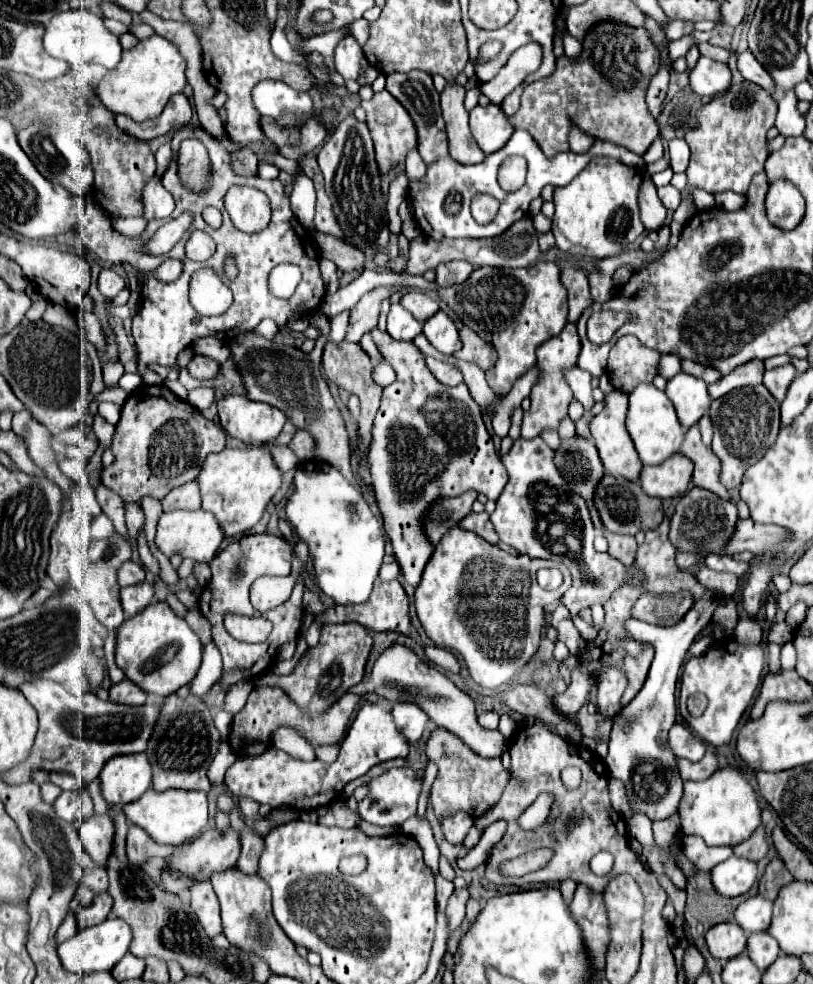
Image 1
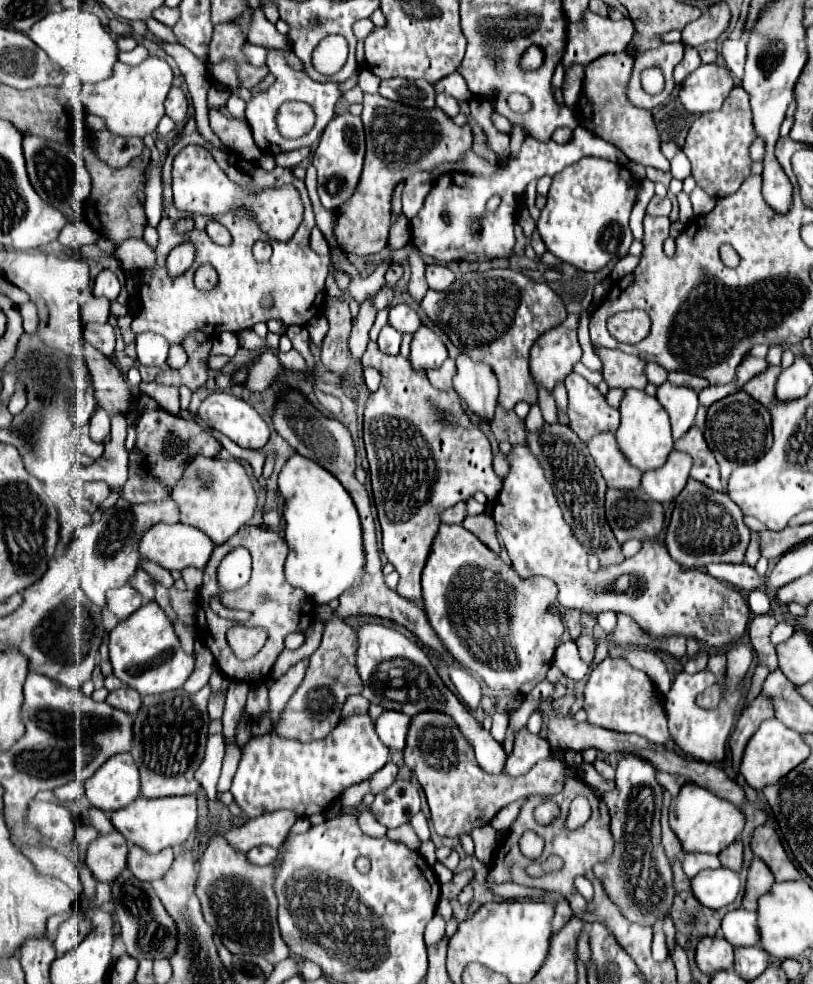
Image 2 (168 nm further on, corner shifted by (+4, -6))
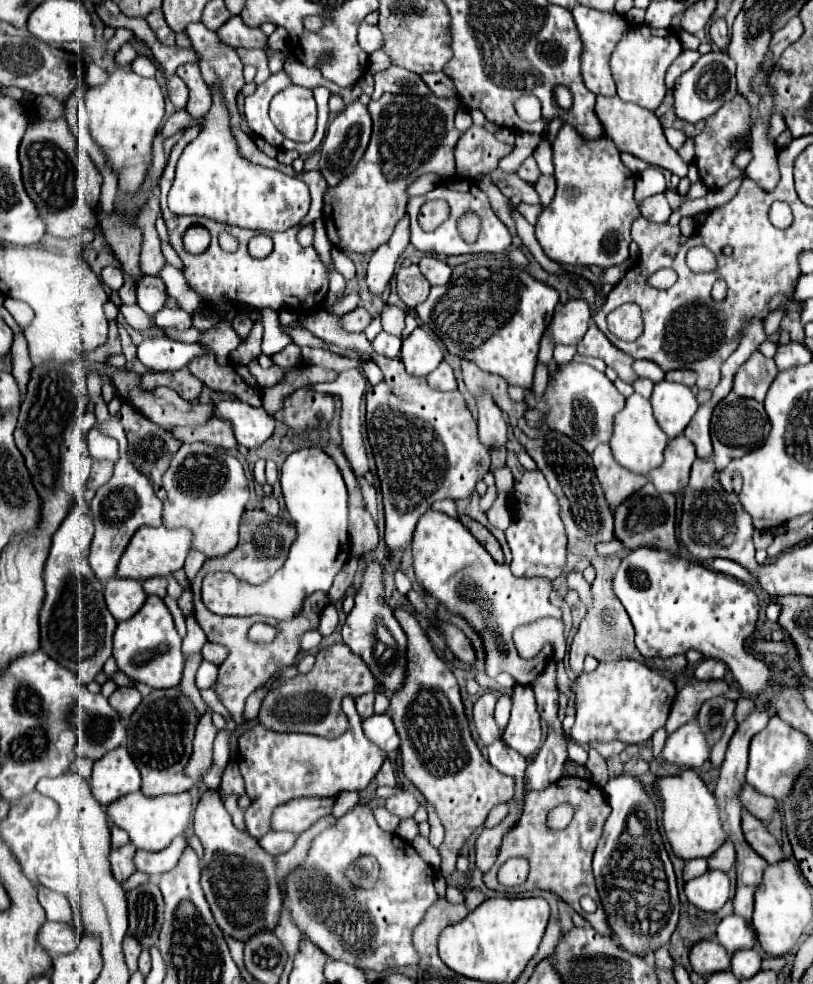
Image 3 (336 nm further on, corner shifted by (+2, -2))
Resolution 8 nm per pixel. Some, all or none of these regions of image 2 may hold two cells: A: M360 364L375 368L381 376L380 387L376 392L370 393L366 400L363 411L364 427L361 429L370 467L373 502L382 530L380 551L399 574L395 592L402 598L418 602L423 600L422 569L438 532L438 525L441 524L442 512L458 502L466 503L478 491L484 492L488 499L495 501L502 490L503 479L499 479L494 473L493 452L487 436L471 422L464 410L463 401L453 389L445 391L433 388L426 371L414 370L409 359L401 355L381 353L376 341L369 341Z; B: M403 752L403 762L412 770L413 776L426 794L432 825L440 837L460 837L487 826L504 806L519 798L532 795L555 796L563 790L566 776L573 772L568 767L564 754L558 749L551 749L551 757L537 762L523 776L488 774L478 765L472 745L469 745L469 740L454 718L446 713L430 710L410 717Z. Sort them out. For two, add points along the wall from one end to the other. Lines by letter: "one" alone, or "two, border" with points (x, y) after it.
A: one
B: one

